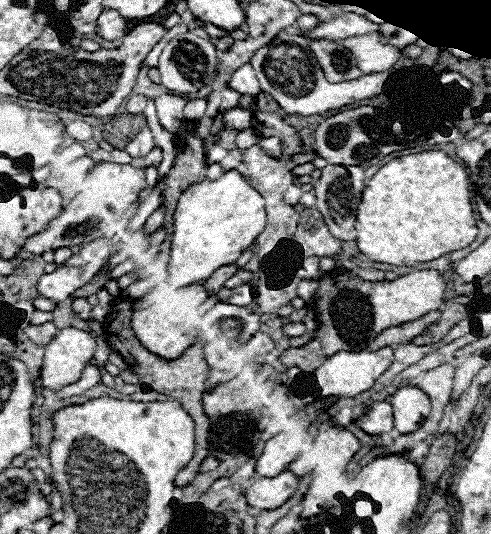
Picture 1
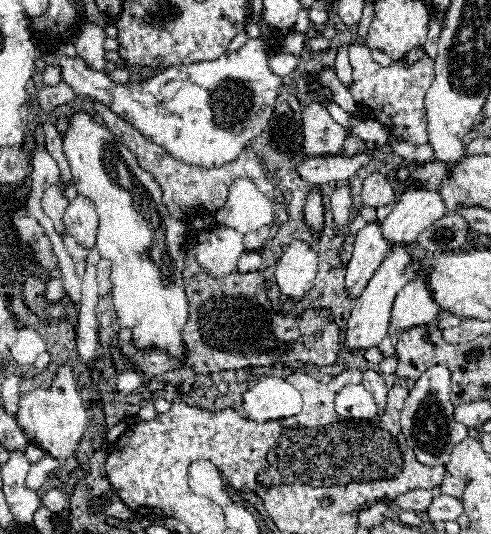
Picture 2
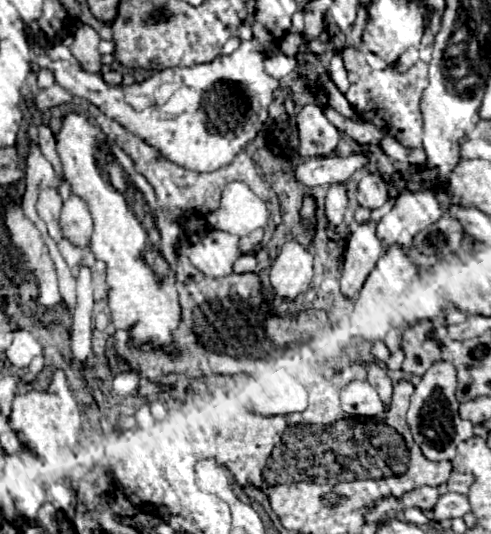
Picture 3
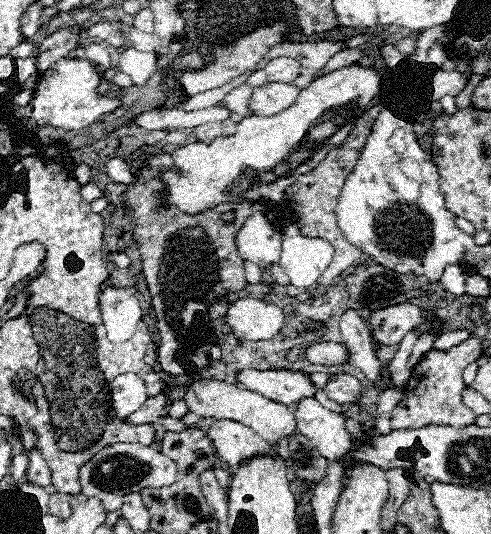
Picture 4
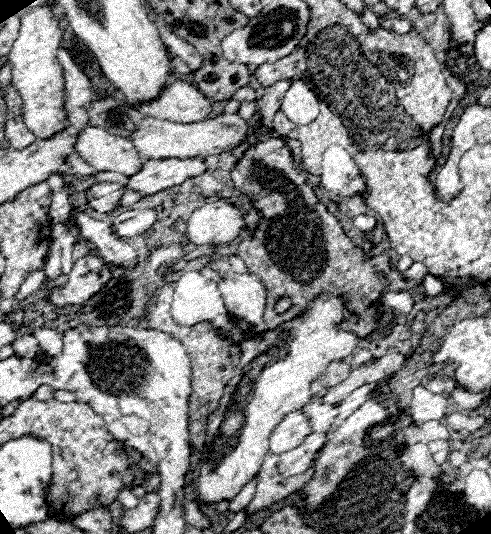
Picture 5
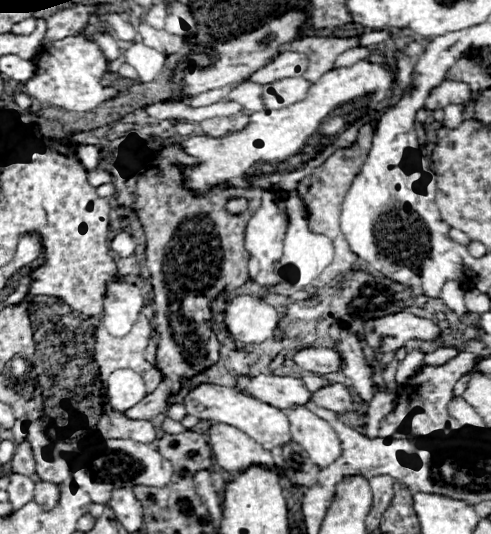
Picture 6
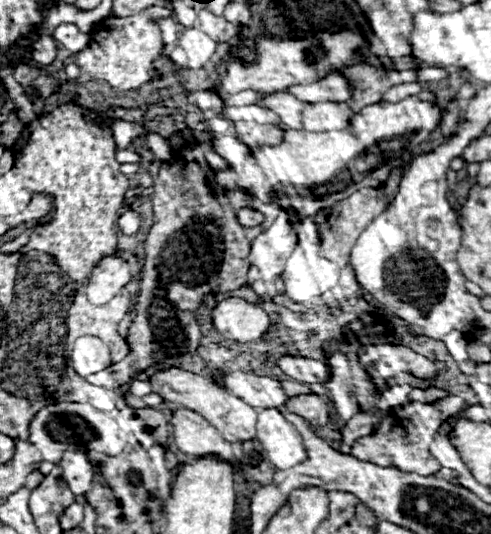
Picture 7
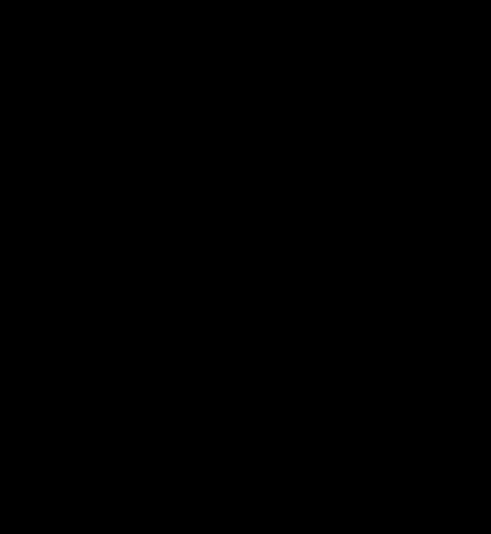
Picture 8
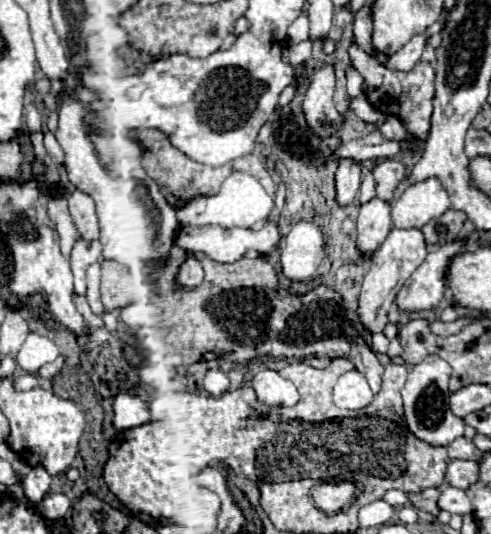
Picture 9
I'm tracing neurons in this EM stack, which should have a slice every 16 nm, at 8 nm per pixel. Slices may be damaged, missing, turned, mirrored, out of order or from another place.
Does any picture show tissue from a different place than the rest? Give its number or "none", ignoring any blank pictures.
1

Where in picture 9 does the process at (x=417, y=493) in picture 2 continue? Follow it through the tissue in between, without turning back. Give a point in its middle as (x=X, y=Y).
(x=425, y=500)

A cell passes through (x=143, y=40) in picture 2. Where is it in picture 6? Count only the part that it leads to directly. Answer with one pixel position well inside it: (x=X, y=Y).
(x=467, y=161)

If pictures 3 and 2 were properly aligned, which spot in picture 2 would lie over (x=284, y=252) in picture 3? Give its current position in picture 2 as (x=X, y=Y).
(x=290, y=249)

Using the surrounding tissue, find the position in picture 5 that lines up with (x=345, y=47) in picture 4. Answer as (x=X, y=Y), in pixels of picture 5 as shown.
(x=246, y=508)

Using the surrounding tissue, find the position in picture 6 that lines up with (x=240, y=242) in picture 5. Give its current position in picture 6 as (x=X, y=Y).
(x=238, y=288)

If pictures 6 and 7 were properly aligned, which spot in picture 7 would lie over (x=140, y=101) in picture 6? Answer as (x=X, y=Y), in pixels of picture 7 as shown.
(x=183, y=87)

